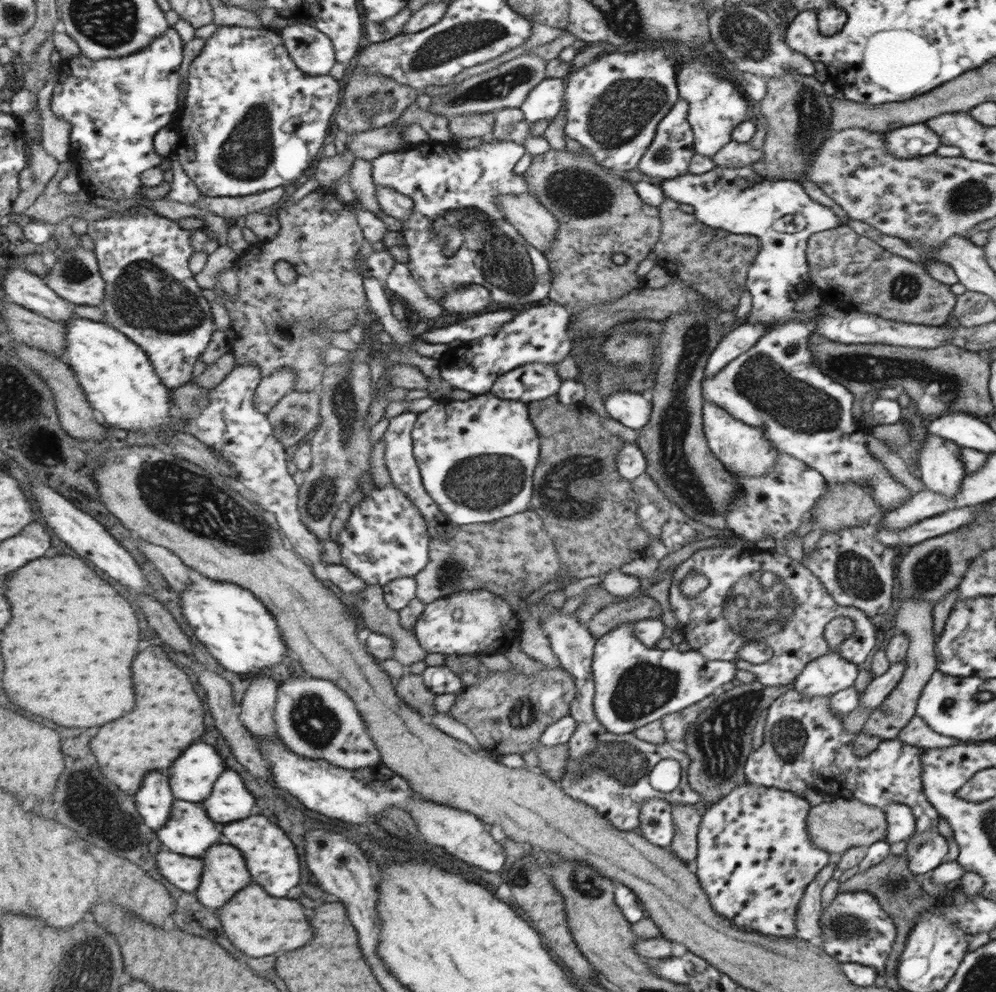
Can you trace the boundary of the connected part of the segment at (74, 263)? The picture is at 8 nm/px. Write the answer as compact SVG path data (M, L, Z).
M72 243L68 248L61 248L56 253L60 255L60 259L50 268L45 277L48 285L73 304L95 307L104 304L104 300L107 299L107 277L104 276L103 268L100 267L99 256L95 250Z

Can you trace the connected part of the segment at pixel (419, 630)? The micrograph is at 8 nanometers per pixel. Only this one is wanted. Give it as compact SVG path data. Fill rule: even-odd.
M487 589L464 590L425 606L414 630L420 645L429 653L491 655L506 654L520 638L520 624L510 604Z

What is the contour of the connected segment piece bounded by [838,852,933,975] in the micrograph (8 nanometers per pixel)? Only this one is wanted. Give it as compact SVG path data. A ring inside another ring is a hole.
M907 852L900 856L888 855L885 860L877 866L862 869L850 879L839 883L838 894L844 892L869 892L879 897L879 903L883 905L890 916L896 920L896 940L892 944L892 952L888 955L886 962L886 973L896 975L899 958L905 948L906 940L914 925L920 921L922 913L932 906L933 900L926 892L922 892L916 875L909 870Z

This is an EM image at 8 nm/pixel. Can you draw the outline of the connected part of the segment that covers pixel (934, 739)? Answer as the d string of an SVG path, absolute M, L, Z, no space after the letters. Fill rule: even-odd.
M918 714L903 731L900 731L897 738L906 744L916 745L922 749L948 748L958 742L954 737L944 736L931 730L930 726Z

